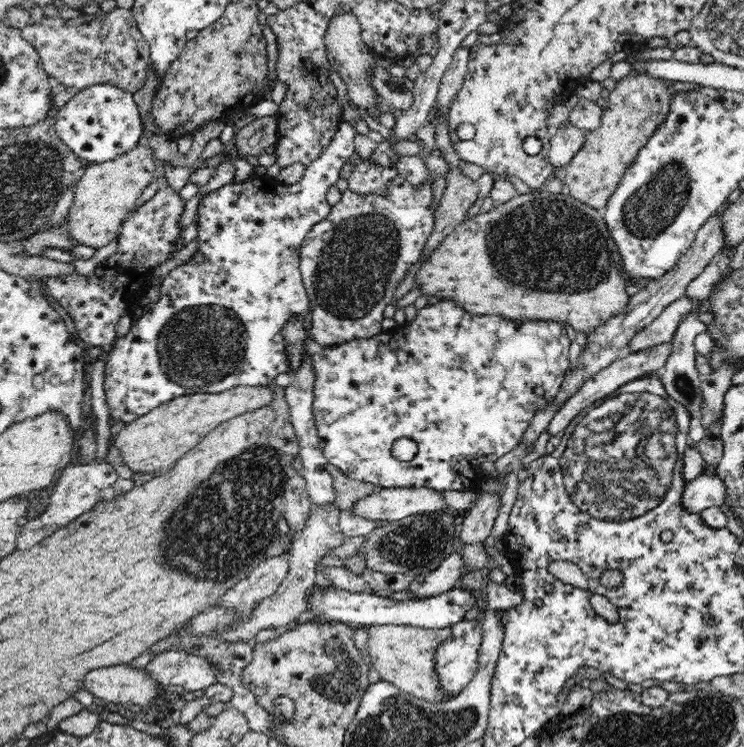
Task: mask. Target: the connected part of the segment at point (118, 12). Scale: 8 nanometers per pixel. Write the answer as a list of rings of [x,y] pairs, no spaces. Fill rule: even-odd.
[[[116,7],[108,12],[81,13],[69,20],[44,16],[40,22],[29,22],[19,31],[38,51],[42,68],[51,81],[80,91],[95,84],[111,84],[136,92],[144,84],[151,65],[148,41],[139,31],[131,9]]]

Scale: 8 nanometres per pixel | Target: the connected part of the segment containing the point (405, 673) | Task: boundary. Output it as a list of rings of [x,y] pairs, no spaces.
[[[396,624],[368,625],[367,634],[368,642],[366,648],[368,652],[365,657],[367,661],[373,664],[374,670],[376,673],[379,673],[381,681],[391,683],[405,693],[412,694],[427,701],[444,702],[454,697],[447,696],[447,694],[440,689],[440,679],[438,679],[438,674],[435,672],[436,647],[440,646],[440,643],[451,635],[450,627],[429,629],[419,626]]]

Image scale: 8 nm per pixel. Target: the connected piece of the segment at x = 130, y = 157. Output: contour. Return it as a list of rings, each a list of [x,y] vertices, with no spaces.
[[[140,145],[112,160],[85,164],[84,174],[77,180],[74,202],[67,215],[71,241],[94,249],[110,244],[117,238],[123,220],[136,207],[142,190],[156,179],[155,170],[156,160],[152,149]]]

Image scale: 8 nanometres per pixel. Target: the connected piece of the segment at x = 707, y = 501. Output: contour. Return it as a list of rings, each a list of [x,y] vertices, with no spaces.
[[[708,467],[701,476],[687,482],[682,492],[684,509],[696,514],[711,506],[728,506],[726,504],[728,493],[724,481],[715,474],[708,474],[707,470]]]

